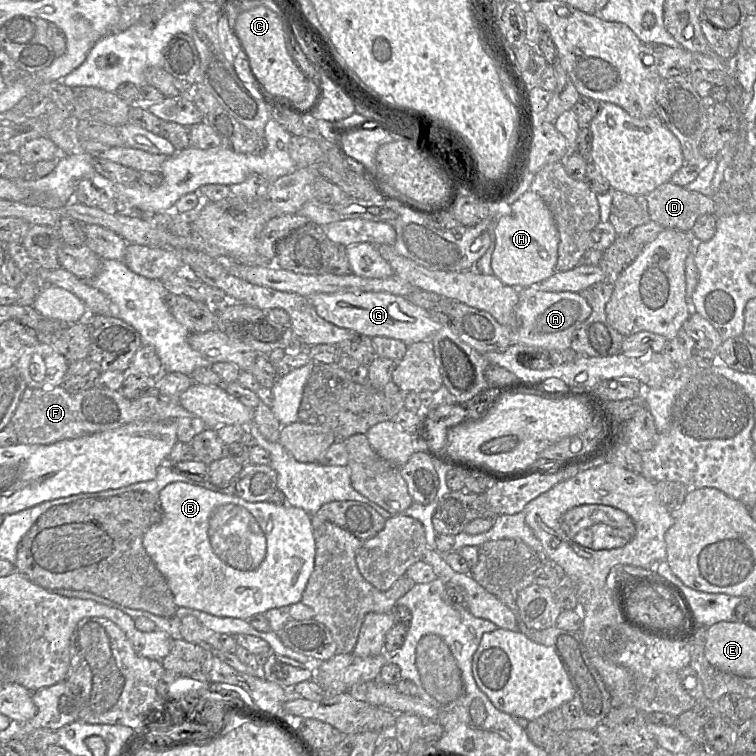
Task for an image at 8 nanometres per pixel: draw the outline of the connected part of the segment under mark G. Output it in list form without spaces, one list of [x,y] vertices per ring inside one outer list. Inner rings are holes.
[[[387,292],[317,293],[308,298],[317,314],[324,320],[370,338],[388,337],[400,340],[409,346],[431,340],[441,327],[427,310],[413,304],[406,297]]]

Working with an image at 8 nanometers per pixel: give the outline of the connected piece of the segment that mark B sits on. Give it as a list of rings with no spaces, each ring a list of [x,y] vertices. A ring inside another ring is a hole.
[[[174,482],[159,494],[163,517],[145,533],[143,545],[166,578],[178,607],[217,617],[247,620],[273,608],[301,602],[315,563],[315,539],[311,515],[301,508],[270,501],[247,502],[229,492]]]

